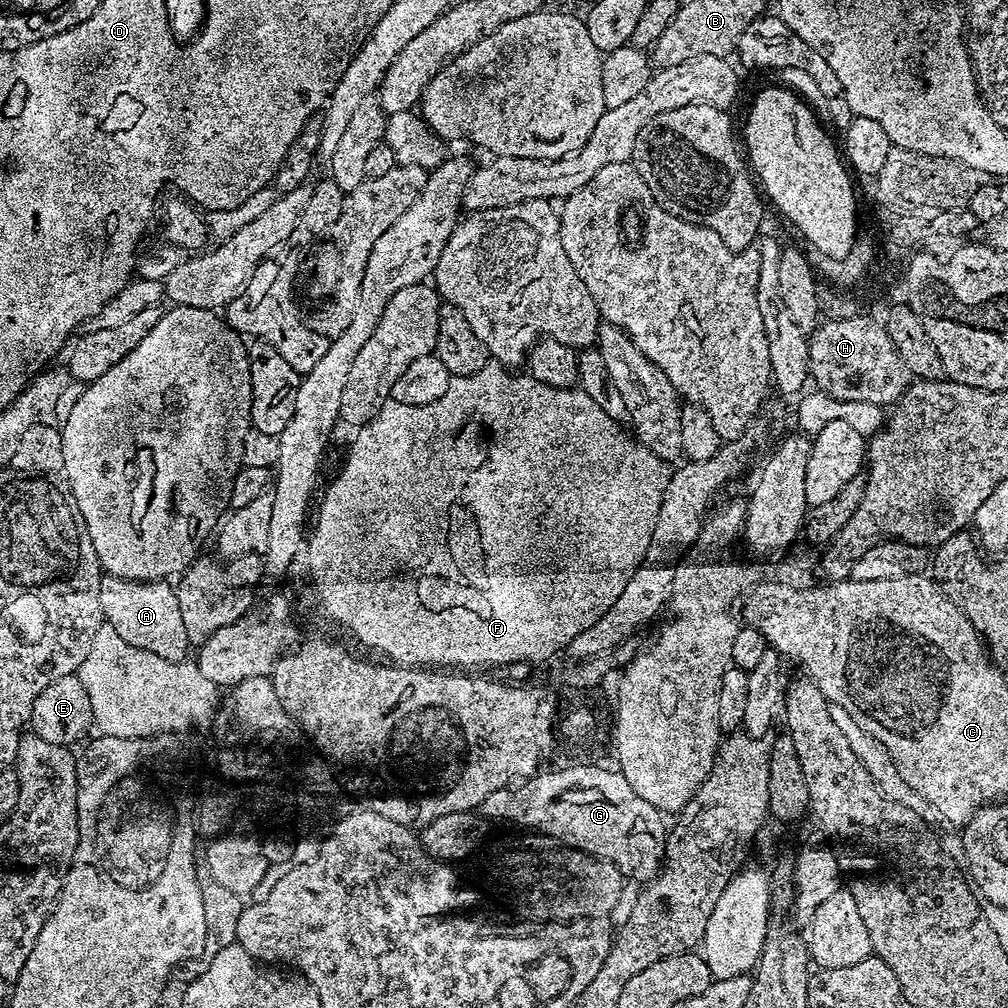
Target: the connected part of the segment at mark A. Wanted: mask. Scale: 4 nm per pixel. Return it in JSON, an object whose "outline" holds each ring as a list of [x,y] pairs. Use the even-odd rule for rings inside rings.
{"outline":[[[101,575],[100,597],[105,624],[114,626],[130,646],[150,650],[166,662],[181,663],[190,651],[186,626],[182,623],[182,610],[178,607],[176,589],[168,580],[127,580],[117,576]]]}

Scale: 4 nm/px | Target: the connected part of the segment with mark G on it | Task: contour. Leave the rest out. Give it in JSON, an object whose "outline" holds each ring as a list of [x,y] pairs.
{"outline":[[[580,764],[543,772],[527,777],[521,783],[522,786],[509,786],[490,794],[486,801],[480,804],[479,815],[516,824],[524,828],[522,830],[544,835],[565,847],[609,861],[631,883],[645,884],[656,879],[664,862],[668,829],[667,823],[664,824],[665,817],[660,809],[651,806],[650,802],[634,793],[630,782],[627,782],[619,769],[608,770],[600,766]]]}

